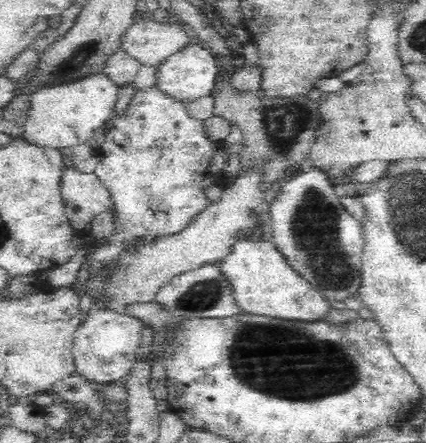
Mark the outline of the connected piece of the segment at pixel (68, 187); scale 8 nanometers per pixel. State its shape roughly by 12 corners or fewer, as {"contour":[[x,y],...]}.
{"contour":[[65,170],[65,215],[78,230],[113,212],[111,192],[94,173]]}

